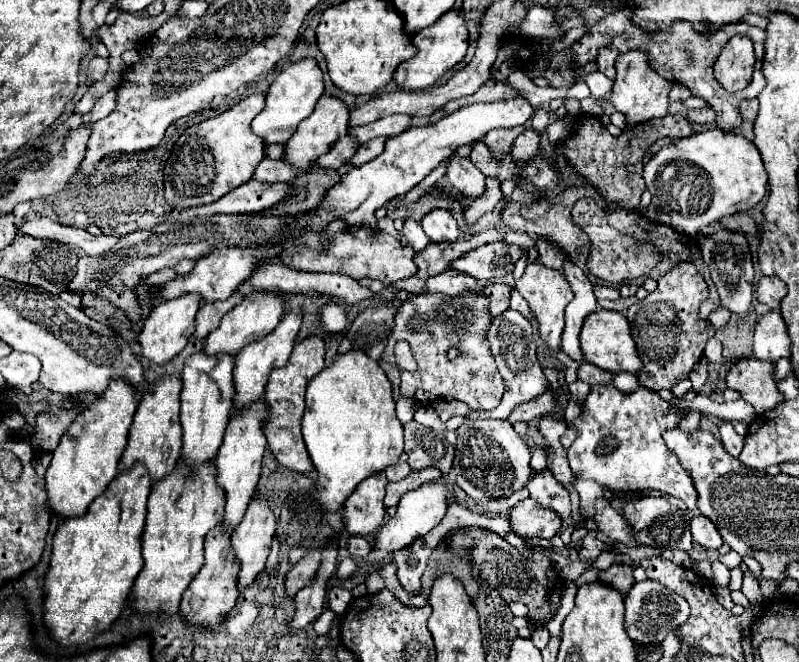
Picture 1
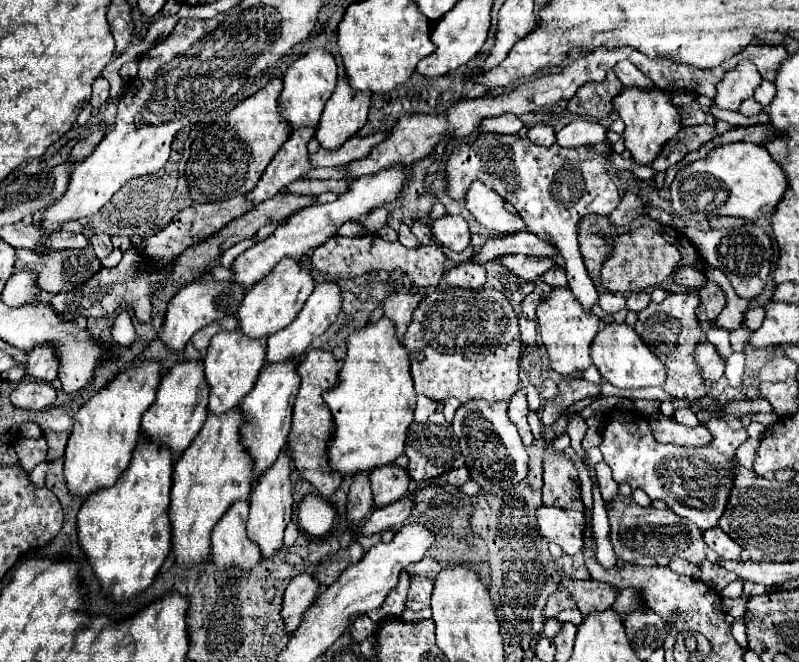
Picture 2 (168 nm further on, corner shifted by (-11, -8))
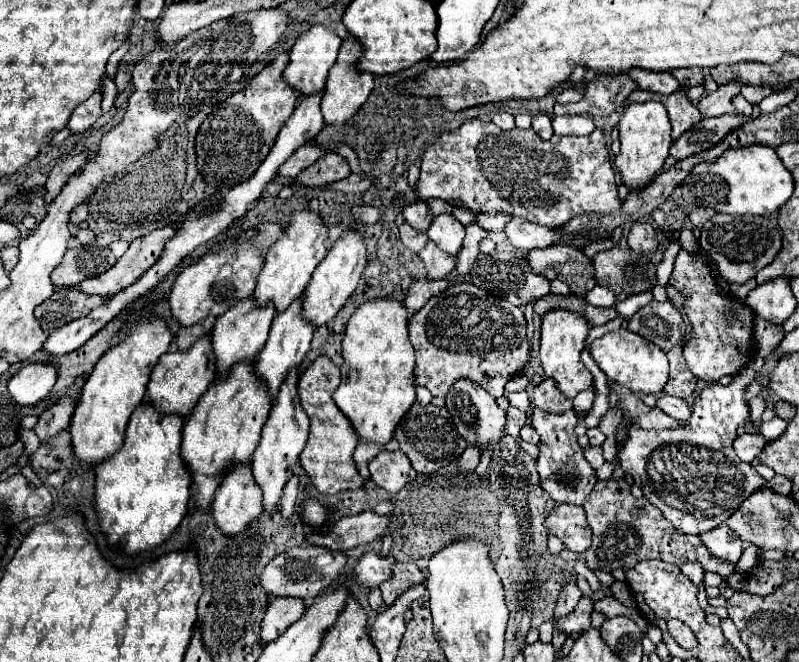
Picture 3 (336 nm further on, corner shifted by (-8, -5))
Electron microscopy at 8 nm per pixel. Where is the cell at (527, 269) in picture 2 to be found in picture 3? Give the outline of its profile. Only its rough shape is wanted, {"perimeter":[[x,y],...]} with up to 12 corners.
{"perimeter":[[572,246],[528,252],[534,272],[568,284],[574,296],[596,286],[592,260]]}

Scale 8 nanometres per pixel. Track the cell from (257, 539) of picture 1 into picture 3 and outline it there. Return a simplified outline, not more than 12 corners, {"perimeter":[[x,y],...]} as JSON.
{"perimeter":[[292,368],[252,456],[266,512],[304,450],[310,420]]}

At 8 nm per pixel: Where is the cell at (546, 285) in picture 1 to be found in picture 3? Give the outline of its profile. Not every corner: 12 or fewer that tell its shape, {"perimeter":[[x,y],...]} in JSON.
{"perimeter":[[576,312],[542,316],[540,364],[574,398],[594,390],[580,362],[590,324]]}

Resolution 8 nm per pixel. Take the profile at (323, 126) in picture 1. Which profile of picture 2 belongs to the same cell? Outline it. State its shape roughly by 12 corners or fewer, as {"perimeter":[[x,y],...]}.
{"perimeter":[[337,87],[315,129],[321,149],[341,147],[365,125],[371,93]]}

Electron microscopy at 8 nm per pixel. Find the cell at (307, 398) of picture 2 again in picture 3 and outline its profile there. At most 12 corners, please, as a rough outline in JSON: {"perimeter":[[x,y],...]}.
{"perimeter":[[318,356],[298,394],[312,422],[300,466],[322,494],[358,490],[358,434],[332,400],[340,370]]}

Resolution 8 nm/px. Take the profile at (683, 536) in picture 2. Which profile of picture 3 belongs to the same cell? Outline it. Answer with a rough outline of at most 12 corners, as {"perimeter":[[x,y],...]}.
{"perimeter":[[624,478],[596,482],[582,508],[590,570],[650,558],[696,560],[686,534]]}

